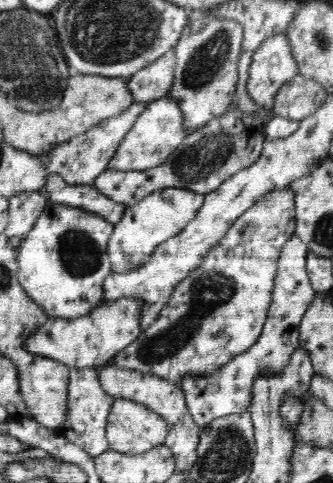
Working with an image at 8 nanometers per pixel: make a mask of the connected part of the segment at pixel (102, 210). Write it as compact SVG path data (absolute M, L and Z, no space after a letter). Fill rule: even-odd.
M51 173L40 192L47 202L62 203L71 207L79 207L85 211L100 215L105 221L117 225L124 214L124 205L111 201L97 188L87 185L71 185L58 173Z

